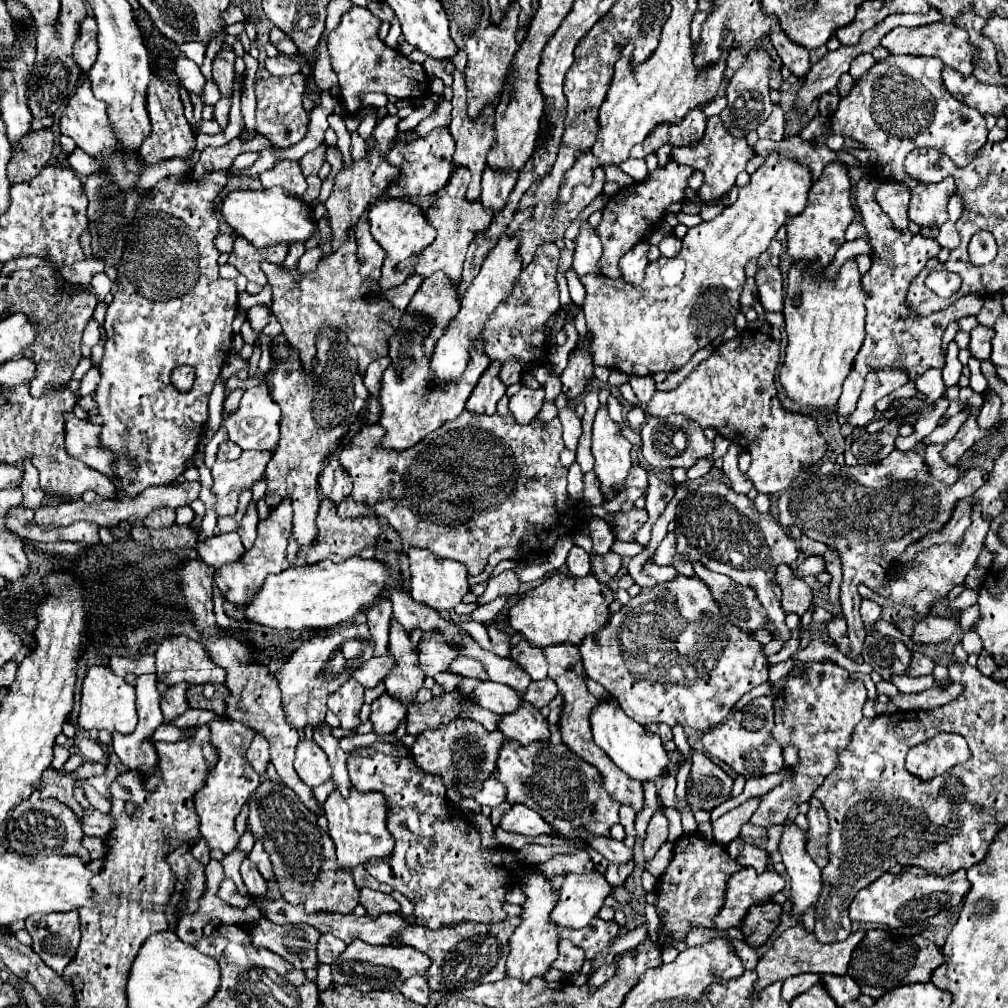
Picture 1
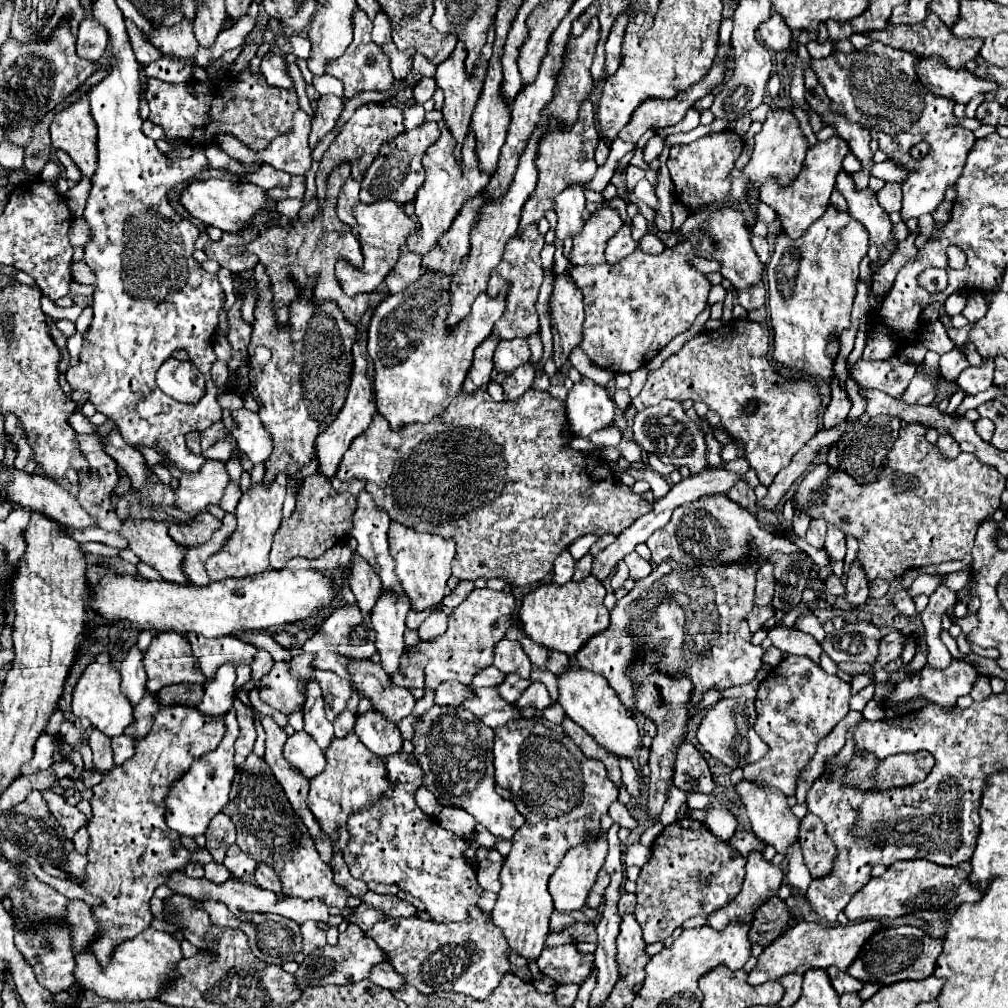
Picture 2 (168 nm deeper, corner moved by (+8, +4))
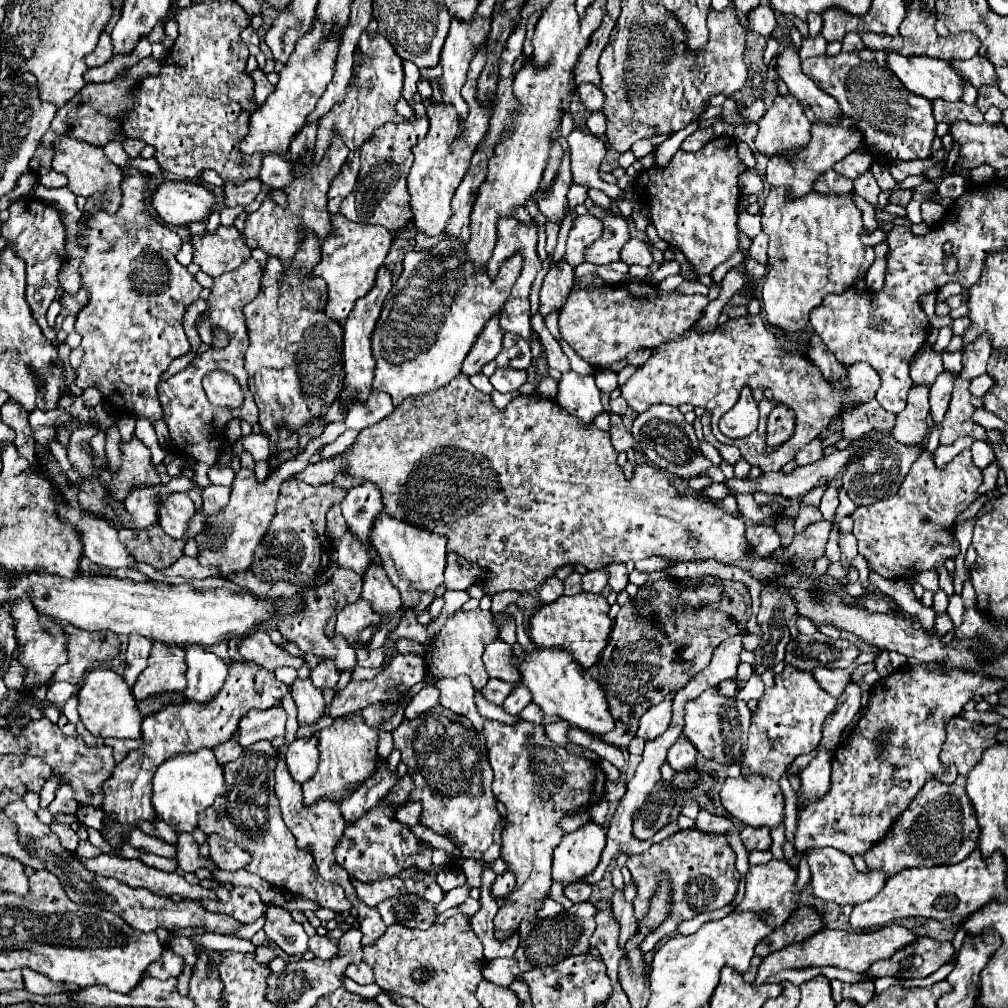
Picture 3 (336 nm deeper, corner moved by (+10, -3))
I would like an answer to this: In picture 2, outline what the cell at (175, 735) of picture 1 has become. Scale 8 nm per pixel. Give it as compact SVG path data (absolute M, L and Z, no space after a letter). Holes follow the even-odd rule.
M119 735L113 739L113 753L115 753L115 765L121 765L125 759L129 759L135 751L135 739L129 735Z

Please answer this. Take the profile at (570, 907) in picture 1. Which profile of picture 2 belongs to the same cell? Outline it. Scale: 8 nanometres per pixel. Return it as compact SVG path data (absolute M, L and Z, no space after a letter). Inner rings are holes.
M599 835L589 837L585 843L569 849L563 857L563 861L559 863L557 871L551 875L549 879L549 893L555 901L555 909L559 913L569 913L569 911L577 911L587 903L587 897L591 893L591 887L597 881L597 873L603 867L607 857L607 841L599 839Z

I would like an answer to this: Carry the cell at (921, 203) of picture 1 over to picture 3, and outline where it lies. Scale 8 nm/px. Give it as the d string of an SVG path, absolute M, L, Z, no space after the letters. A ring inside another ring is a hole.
M859 50L839 52L837 56L813 56L803 60L803 72L829 96L833 96L841 110L853 118L863 130L863 142L869 152L881 162L929 158L935 138L933 106L923 96L905 90L901 80L889 72L885 52Z

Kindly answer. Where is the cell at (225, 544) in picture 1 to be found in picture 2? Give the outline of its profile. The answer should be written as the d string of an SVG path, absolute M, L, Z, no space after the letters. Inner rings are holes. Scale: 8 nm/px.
M201 513L187 525L171 525L169 535L181 547L197 547L201 543L207 543L219 527L221 527L219 519L215 519L209 513Z

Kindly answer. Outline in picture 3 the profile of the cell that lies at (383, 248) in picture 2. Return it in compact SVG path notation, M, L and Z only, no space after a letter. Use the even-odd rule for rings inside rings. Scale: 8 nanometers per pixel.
M331 214L331 226L333 226L333 232L321 244L323 258L313 268L313 272L309 272L309 278L325 280L327 294L329 294L325 314L331 320L343 324L347 320L355 300L359 300L361 296L365 296L365 292L369 292L369 288L373 288L373 280L377 278L377 268L383 264L385 256L389 254L393 234L381 226L349 222L341 214Z

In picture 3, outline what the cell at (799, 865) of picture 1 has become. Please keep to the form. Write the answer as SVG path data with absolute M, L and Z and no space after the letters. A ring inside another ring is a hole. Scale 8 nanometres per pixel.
M739 776L739 778L725 778L723 788L719 792L723 808L737 820L741 820L747 826L769 826L775 828L779 822L783 822L783 794L779 788L779 782L765 778L765 776Z

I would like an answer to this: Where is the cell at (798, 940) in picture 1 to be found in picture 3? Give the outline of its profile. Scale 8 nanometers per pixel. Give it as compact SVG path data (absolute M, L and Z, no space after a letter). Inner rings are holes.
M891 924L887 928L875 930L875 932L845 932L845 930L821 930L817 934L813 934L809 940L797 942L797 944L789 944L783 950L777 950L773 954L769 954L767 958L763 958L759 972L757 972L757 980L755 984L763 984L769 976L787 970L787 968L807 968L807 966L835 966L835 968L845 968L851 972L867 972L869 966L877 960L885 960L891 958L897 950L909 946L915 942L915 934L909 928Z

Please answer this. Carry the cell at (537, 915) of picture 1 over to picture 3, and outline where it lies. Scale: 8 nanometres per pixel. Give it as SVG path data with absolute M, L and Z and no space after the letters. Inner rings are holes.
M525 720L511 726L485 722L483 734L487 738L487 758L495 774L491 788L495 798L507 808L507 824L501 832L501 858L509 862L509 870L517 876L517 888L495 916L495 928L507 934L509 930L517 930L521 920L535 920L535 910L547 898L553 880L551 854L563 838L557 820L599 802L607 778L599 764L555 746L543 728Z

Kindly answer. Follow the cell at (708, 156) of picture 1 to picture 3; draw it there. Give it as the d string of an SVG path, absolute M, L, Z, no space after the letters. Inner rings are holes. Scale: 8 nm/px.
M721 136L709 140L697 152L677 150L665 168L655 166L643 170L633 182L639 198L647 192L649 220L657 228L659 238L669 246L677 246L697 276L711 274L713 268L739 250L737 176L741 172L745 172L745 166L737 158L737 142L729 136Z

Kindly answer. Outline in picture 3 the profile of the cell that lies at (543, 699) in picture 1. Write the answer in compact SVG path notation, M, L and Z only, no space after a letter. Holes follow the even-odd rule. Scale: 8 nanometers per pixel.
M529 704L521 714L519 714L523 720L531 722L531 724L537 724L537 726L545 726L545 724L553 724L553 722L559 722L557 716L545 716L541 712L541 708L537 708L537 704Z

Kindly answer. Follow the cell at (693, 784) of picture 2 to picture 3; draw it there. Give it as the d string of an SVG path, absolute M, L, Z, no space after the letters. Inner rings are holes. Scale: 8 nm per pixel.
M679 736L679 740L667 752L667 764L675 772L679 772L683 768L693 768L695 756L697 756L697 750L693 748L693 744L689 744L689 740L685 740L685 736Z

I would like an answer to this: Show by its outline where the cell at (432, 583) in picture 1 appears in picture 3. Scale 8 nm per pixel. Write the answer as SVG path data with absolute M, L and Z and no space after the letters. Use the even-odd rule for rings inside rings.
M385 510L377 516L377 520L371 526L369 532L369 542L371 546L377 550L379 558L381 558L381 566L385 568L391 584L395 588L399 588L401 598L405 608L409 608L409 604L415 604L415 610L407 610L401 624L395 628L395 636L397 638L411 638L419 644L427 644L427 630L425 626L421 626L417 622L417 614L421 614L431 602L433 602L433 592L435 588L445 580L443 578L443 570L445 570L445 554L447 554L447 538L433 534L425 528L419 526L411 526L407 522L401 522L393 516L389 516ZM409 588L425 588L425 590L409 590Z

